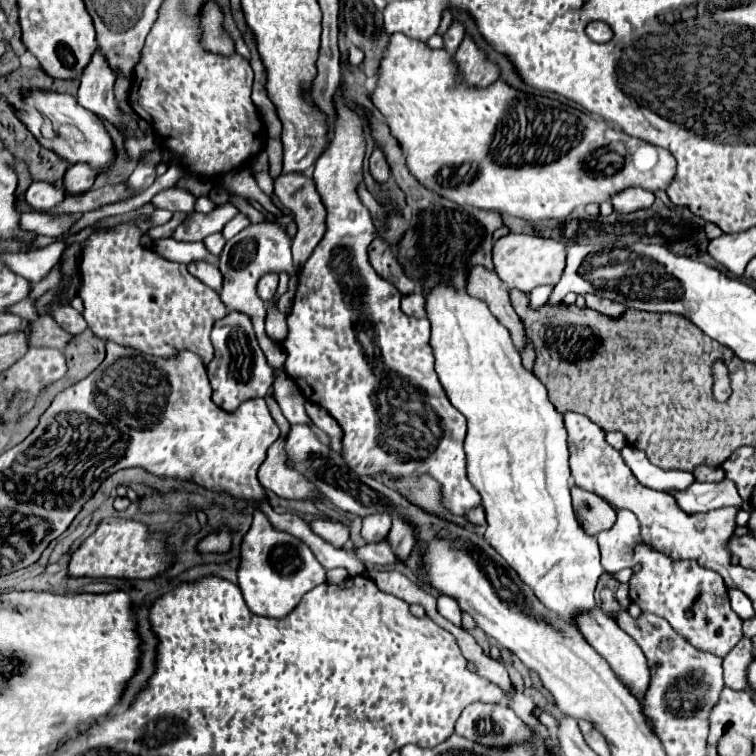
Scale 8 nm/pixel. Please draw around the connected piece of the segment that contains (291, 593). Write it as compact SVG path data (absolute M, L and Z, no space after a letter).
M254 512L254 522L242 542L242 556L238 568L238 586L248 608L266 618L286 618L300 602L300 598L326 580L324 566L316 560L312 550L292 534L276 530L264 512Z

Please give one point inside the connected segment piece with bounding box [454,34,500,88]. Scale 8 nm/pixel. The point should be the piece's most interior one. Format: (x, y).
(473, 64)

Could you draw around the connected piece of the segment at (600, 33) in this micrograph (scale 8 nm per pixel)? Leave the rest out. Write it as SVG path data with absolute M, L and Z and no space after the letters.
M590 22L588 28L586 28L586 34L588 34L594 42L608 42L608 40L612 40L612 36L614 36L612 28L610 28L608 24L604 24L604 22Z

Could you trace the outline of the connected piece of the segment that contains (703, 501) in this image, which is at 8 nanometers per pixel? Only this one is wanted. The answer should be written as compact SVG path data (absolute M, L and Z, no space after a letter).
M728 478L722 482L700 483L694 482L684 494L672 494L678 500L678 506L688 512L710 512L724 506L736 506L738 504L738 490L736 484Z

